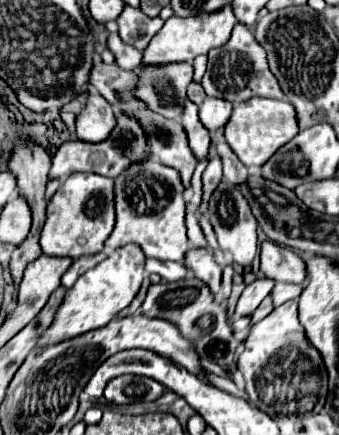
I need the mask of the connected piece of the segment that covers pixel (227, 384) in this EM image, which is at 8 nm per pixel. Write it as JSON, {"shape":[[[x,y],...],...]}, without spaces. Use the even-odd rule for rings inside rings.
{"shape":[[[205,371],[205,377],[207,377],[215,387],[219,387],[219,389],[223,389],[223,391],[227,391],[227,393],[235,395],[235,397],[243,397],[243,399],[247,399],[247,393],[239,391],[239,389],[237,389],[237,385],[235,385],[231,379],[227,379],[227,377],[219,377],[219,375],[209,373],[209,371]]]}

